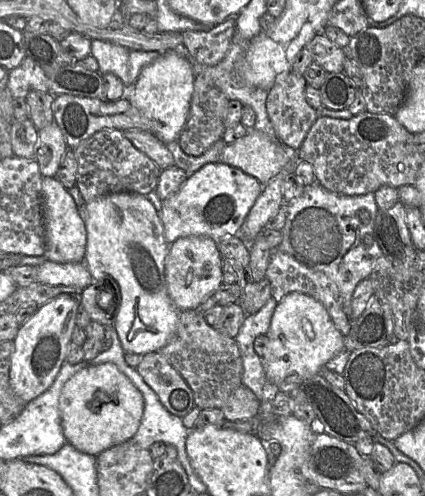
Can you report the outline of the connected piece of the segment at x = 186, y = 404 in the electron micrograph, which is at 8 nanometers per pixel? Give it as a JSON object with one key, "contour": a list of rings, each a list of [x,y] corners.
{"contour":[[[160,351],[144,355],[135,369],[171,414],[182,418],[195,407],[191,388]]]}

